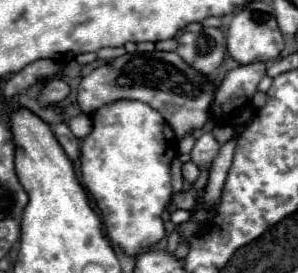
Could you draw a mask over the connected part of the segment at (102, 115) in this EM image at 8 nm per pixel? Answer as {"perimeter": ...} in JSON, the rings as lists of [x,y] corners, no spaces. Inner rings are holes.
{"perimeter":[[[115,101],[91,119],[93,131],[81,143],[81,179],[103,215],[111,243],[135,257],[165,237],[161,213],[173,193],[169,165],[177,157],[175,135],[163,115],[141,101]]]}

